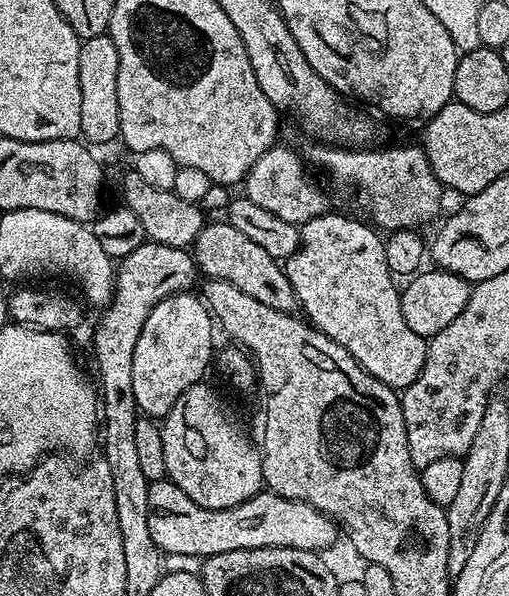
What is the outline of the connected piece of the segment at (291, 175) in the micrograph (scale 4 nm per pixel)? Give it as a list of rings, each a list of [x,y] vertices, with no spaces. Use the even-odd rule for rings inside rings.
[[[282,144],[272,146],[255,161],[253,168],[249,168],[246,178],[241,183],[242,193],[249,200],[253,200],[253,204],[265,208],[265,212],[273,212],[273,216],[281,216],[281,220],[289,220],[296,224],[328,213],[329,206],[322,188],[307,175],[308,167],[300,155],[299,158]]]

